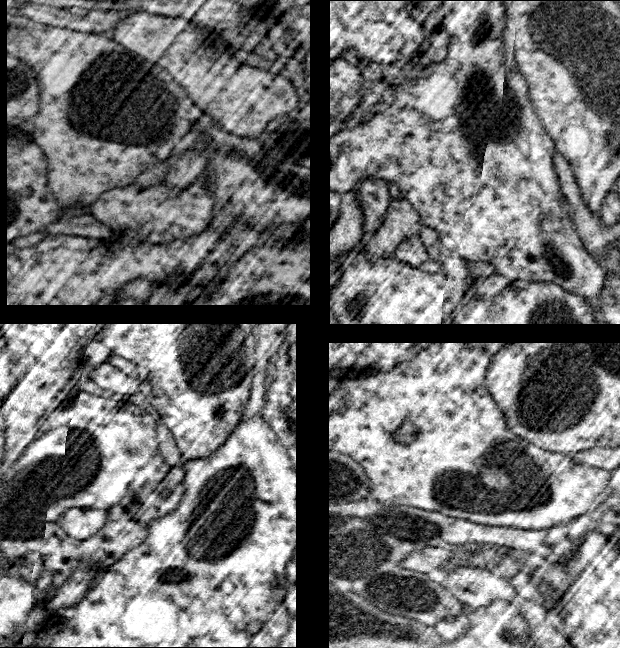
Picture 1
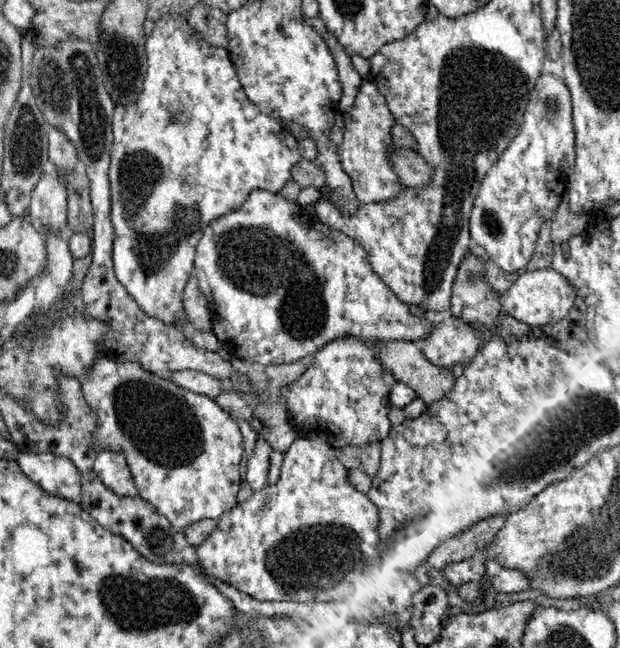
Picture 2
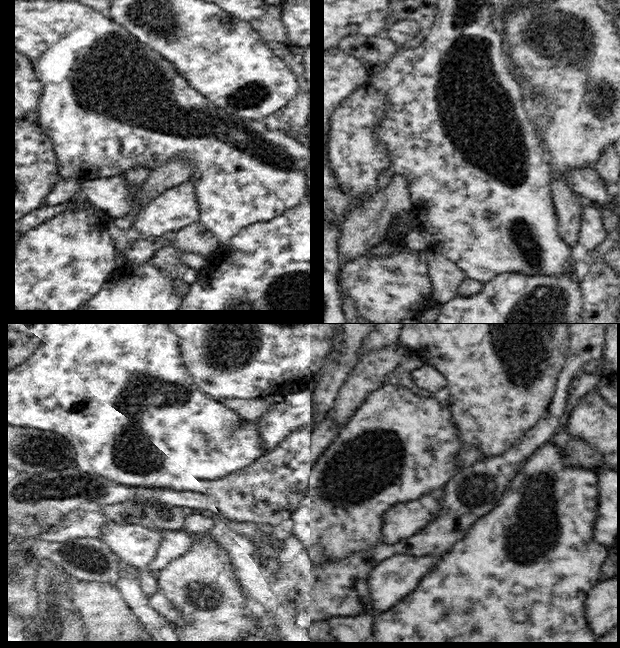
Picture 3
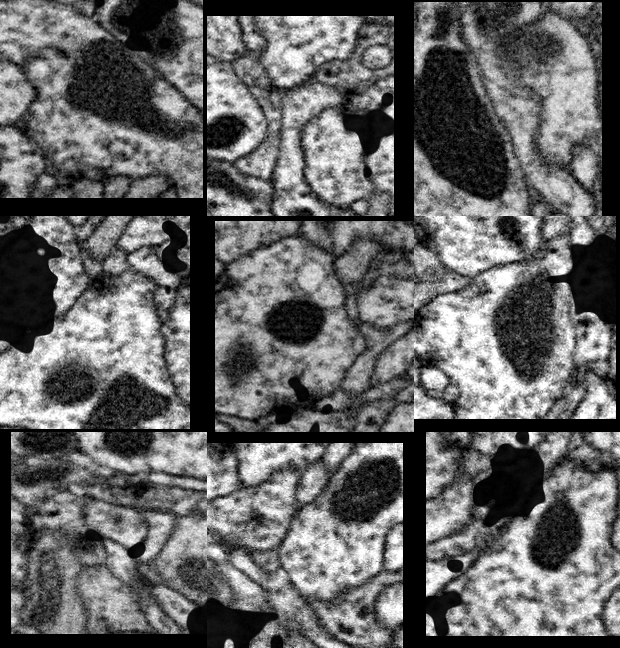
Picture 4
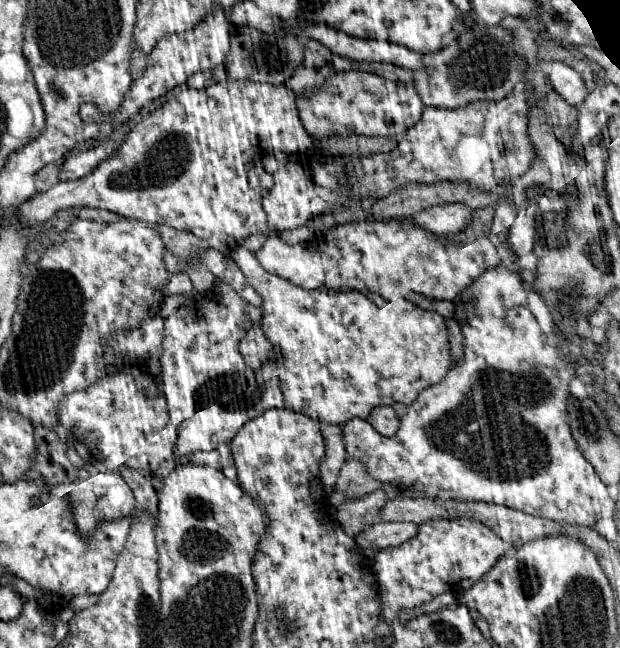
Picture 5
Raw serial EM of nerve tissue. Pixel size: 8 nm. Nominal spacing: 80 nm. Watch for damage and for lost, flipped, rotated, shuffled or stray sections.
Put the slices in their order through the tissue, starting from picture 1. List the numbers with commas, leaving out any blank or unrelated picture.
1, 2, 3, 4, 5

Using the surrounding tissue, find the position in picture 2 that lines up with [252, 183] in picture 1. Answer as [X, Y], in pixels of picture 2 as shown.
[424, 243]

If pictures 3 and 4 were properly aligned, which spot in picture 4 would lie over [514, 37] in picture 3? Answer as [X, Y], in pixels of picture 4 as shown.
[491, 49]

